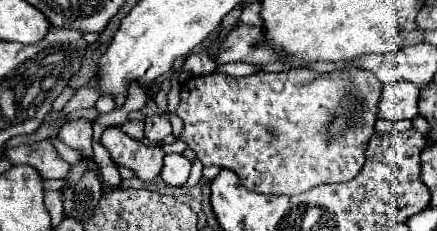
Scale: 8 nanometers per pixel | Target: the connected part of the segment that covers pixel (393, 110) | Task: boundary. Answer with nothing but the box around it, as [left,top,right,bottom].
[378,82,418,124]

